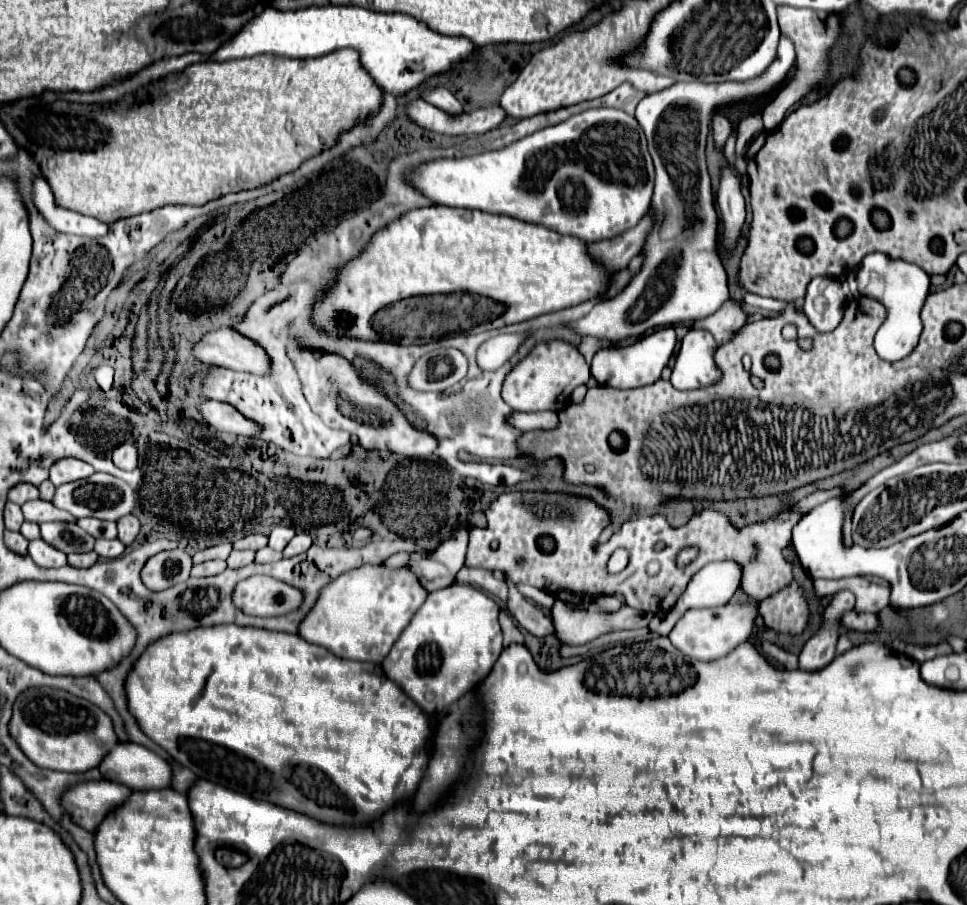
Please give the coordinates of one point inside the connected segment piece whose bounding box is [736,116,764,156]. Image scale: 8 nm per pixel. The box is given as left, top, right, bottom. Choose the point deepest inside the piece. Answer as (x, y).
(749, 127)

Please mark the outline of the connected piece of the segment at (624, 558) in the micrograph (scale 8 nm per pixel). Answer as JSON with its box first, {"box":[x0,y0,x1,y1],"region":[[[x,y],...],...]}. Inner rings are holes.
{"box":[607,548,630,574],"region":[[[626,548],[616,550],[616,552],[611,555],[607,563],[608,572],[610,572],[610,574],[618,574],[620,570],[624,570],[624,568],[626,568],[628,560],[630,560],[630,554],[626,552]]]}

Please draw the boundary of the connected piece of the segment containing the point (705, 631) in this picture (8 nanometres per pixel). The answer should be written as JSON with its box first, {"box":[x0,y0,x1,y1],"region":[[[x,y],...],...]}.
{"box":[668,604,758,660],"region":[[[726,604],[720,608],[704,608],[704,610],[688,610],[668,634],[670,642],[694,660],[716,660],[726,656],[726,652],[734,650],[738,644],[750,638],[754,618],[758,614],[758,604]]]}

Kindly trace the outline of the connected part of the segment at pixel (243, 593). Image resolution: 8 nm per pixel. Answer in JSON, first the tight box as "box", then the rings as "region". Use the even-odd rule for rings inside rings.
{"box":[232,576,302,616],"region":[[[252,576],[236,584],[232,600],[250,616],[282,616],[300,606],[302,592],[270,576]]]}

